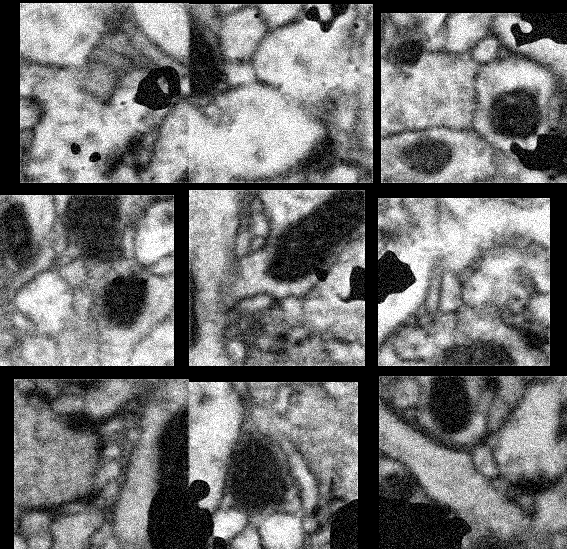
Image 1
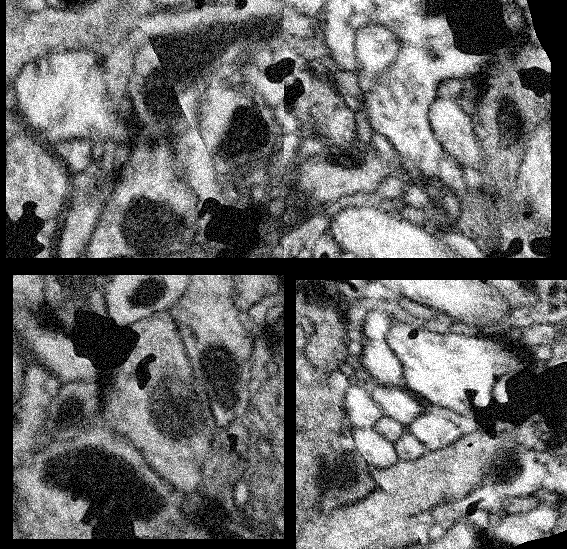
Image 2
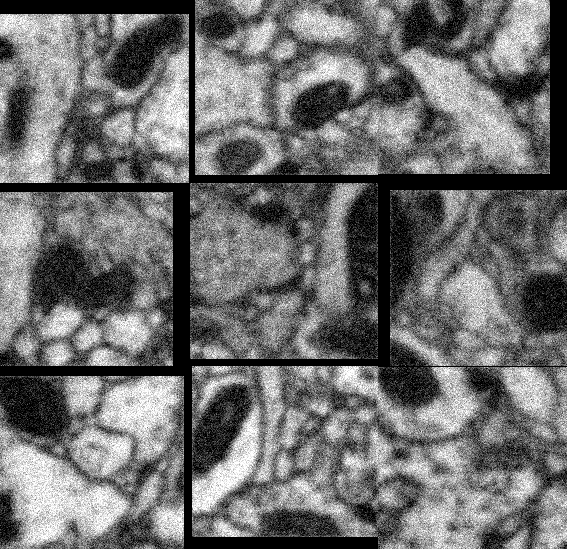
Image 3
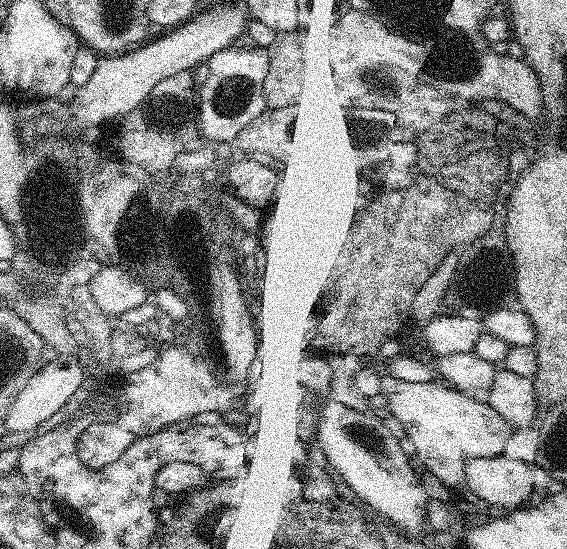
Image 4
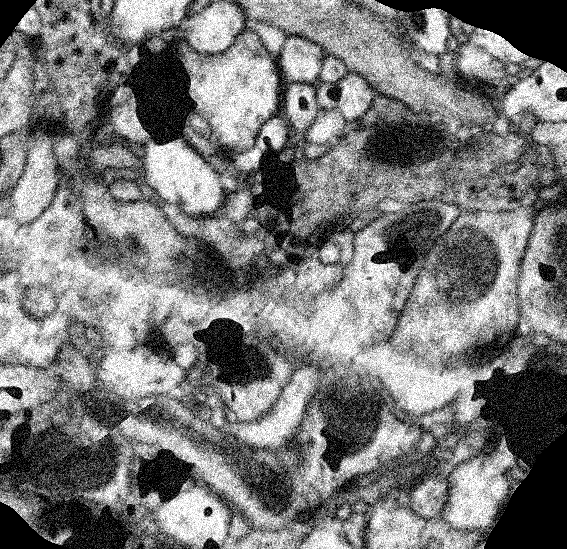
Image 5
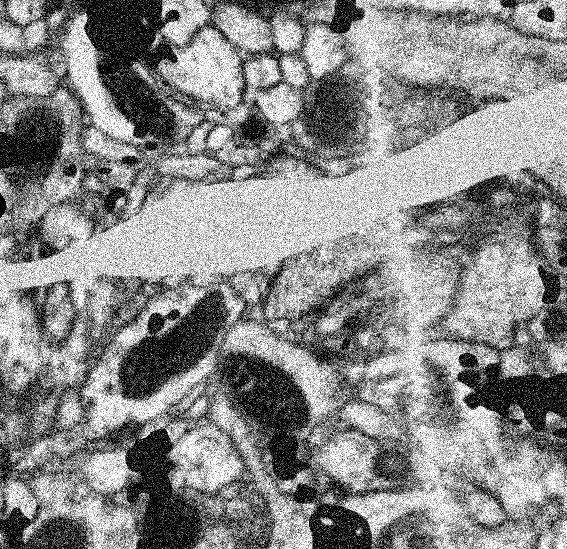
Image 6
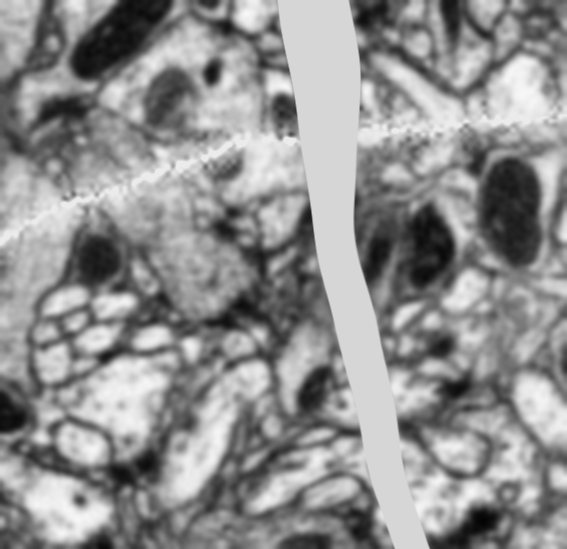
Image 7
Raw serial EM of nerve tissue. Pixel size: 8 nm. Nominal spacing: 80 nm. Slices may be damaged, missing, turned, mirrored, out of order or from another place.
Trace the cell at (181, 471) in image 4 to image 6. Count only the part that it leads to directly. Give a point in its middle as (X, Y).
(58, 314)

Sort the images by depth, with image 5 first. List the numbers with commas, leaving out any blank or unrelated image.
5, 2, 7, 4, 1, 3, 6

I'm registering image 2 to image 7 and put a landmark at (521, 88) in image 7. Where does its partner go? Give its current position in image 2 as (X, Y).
(52, 91)

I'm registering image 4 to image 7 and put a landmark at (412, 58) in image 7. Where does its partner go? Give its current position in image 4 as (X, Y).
(174, 28)

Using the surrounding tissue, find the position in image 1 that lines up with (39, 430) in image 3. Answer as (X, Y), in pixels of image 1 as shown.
(194, 84)

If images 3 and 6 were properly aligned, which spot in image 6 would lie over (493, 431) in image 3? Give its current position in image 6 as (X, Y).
(74, 419)

